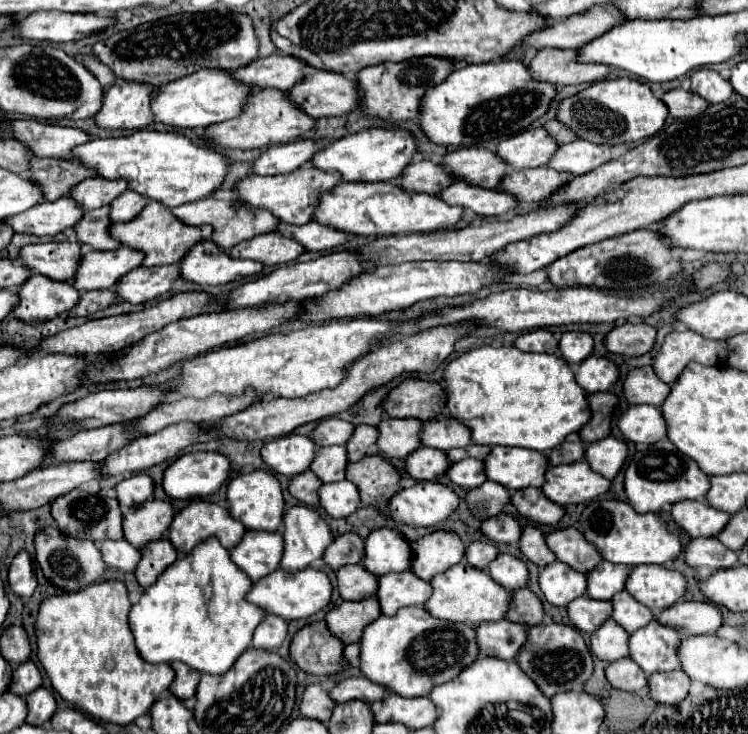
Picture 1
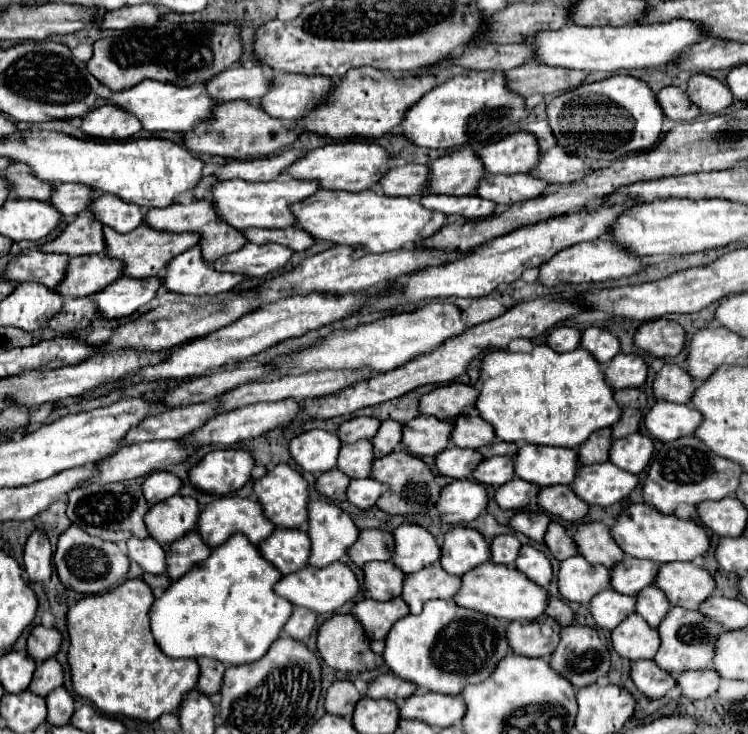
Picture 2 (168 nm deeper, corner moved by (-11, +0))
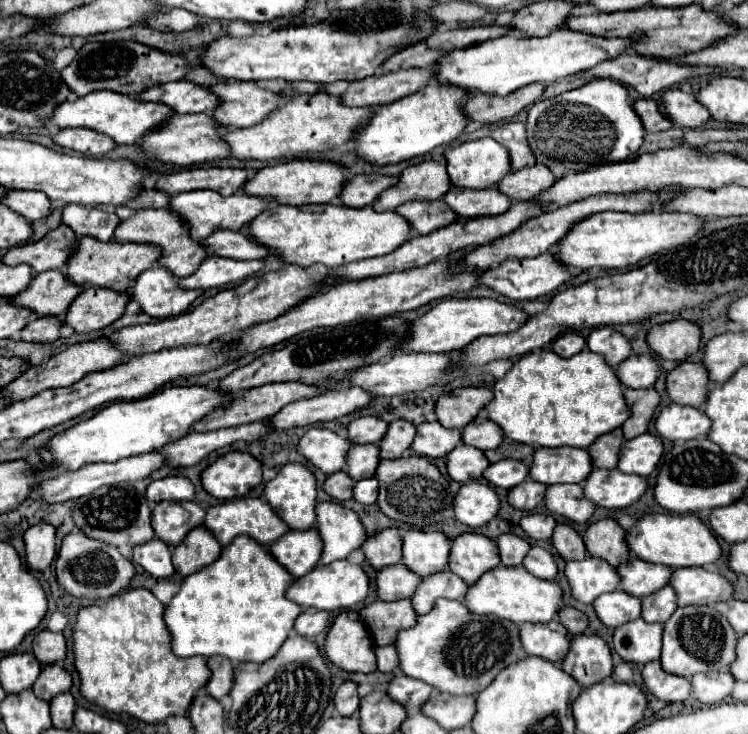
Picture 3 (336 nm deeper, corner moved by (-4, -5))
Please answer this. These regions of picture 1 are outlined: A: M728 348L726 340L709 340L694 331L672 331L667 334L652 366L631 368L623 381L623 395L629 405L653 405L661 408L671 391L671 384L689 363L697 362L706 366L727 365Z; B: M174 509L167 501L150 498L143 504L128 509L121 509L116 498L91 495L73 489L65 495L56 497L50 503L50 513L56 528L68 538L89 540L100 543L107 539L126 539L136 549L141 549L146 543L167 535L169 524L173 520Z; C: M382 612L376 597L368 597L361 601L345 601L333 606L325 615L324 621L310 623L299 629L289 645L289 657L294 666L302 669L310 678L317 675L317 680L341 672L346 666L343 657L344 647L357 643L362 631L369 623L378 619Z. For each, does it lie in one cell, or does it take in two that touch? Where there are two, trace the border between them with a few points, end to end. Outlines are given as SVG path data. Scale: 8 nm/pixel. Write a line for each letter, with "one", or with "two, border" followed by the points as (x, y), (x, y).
A: two, border (652, 366), (653, 373), (669, 386)
B: two, border (123, 509), (121, 512), (121, 530), (124, 537)
C: two, border (324, 621), (326, 628), (346, 645)

